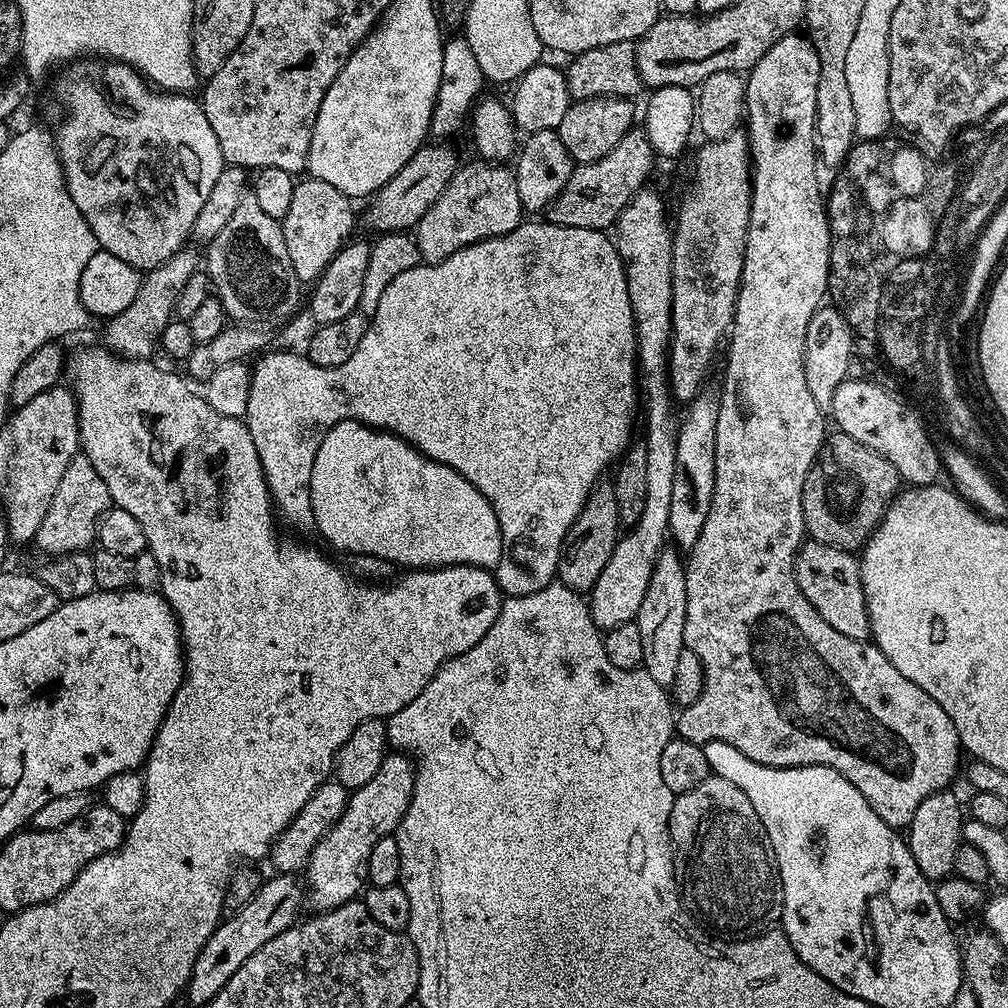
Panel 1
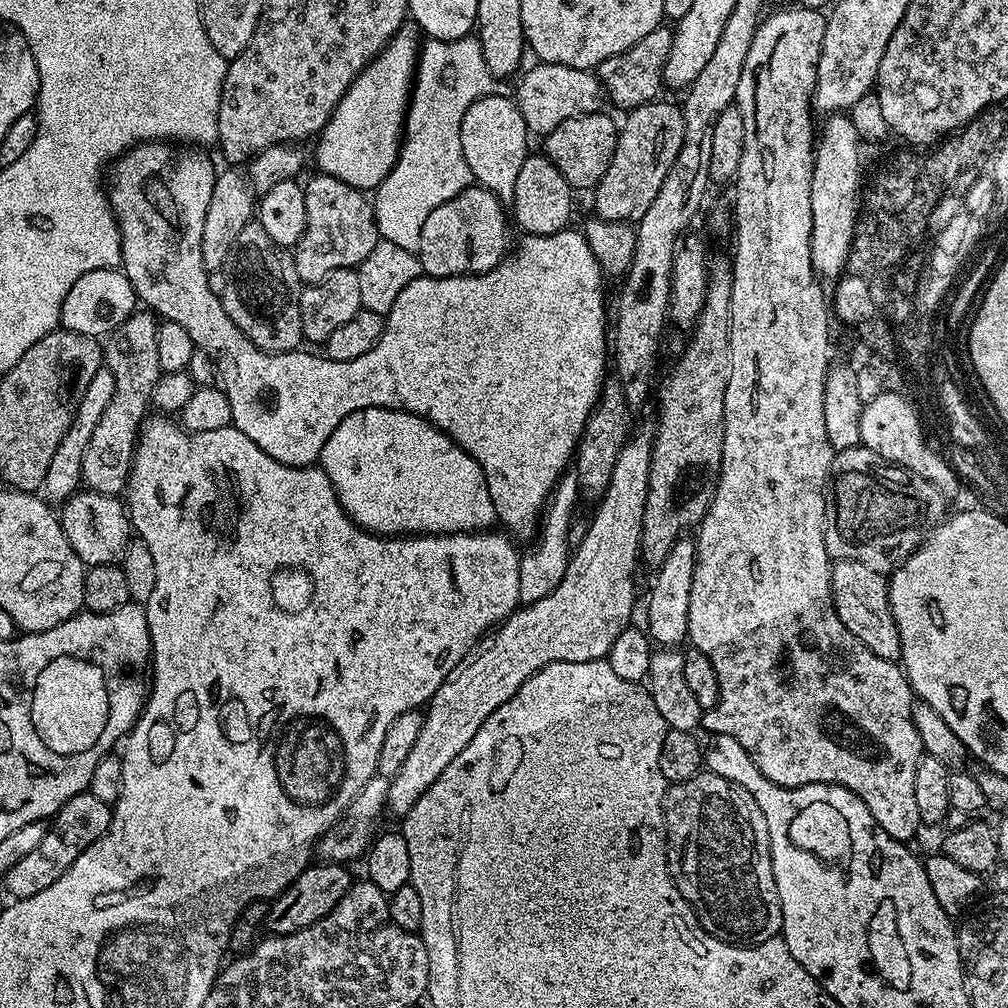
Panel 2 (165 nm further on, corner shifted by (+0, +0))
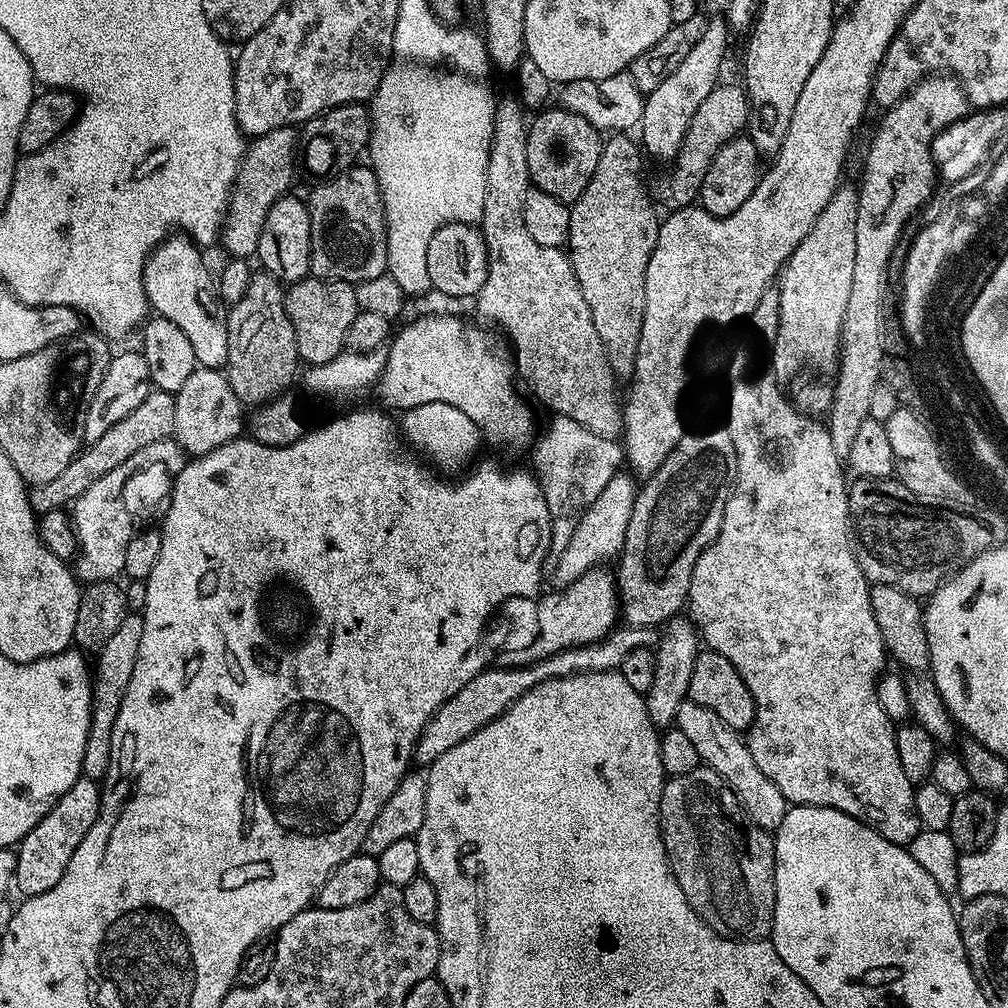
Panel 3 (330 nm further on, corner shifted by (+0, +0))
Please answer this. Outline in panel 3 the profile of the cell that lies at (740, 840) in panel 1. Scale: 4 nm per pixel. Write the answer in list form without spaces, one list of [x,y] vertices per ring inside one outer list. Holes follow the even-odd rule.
[[[701,766],[690,774],[665,779],[660,799],[660,833],[664,839],[664,855],[668,857],[668,862],[672,865],[672,873],[678,886],[682,886],[682,894],[686,894],[686,902],[718,935],[741,940],[763,940],[771,933],[774,906],[776,905],[775,839],[765,829],[759,828],[748,819],[747,814],[744,813],[744,807],[740,804],[740,799],[732,793],[728,788],[728,783],[713,768]]]

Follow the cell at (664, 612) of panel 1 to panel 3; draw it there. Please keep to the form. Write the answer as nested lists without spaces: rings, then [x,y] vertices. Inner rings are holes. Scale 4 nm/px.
[[[689,699],[678,706],[674,727],[686,734],[688,741],[694,745],[694,750],[698,750],[701,761],[728,783],[728,788],[740,799],[744,813],[752,823],[765,830],[780,827],[782,818],[786,818],[788,813],[789,802],[782,790],[778,790],[778,786],[774,786],[774,782],[770,782],[770,778],[766,778],[766,774],[758,770],[754,758],[750,758],[750,750],[741,733],[726,726],[726,722],[722,722],[722,718],[714,714],[714,710],[706,710],[706,706],[698,706],[698,702]]]

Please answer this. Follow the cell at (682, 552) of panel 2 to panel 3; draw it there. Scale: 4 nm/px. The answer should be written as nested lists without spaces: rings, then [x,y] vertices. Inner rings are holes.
[[[677,614],[663,625],[654,648],[656,653],[654,682],[650,682],[650,690],[643,693],[650,722],[657,730],[667,729],[676,719],[678,706],[682,706],[682,702],[688,699],[690,677],[694,675],[696,654],[701,651],[701,648],[696,626],[687,615]]]

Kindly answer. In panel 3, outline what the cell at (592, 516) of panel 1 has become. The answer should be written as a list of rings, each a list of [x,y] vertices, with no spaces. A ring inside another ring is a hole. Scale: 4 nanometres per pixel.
[[[612,134],[604,140],[598,166],[586,190],[582,190],[577,200],[571,201],[566,245],[568,260],[578,278],[582,298],[586,298],[586,306],[590,306],[590,318],[594,318],[594,330],[598,330],[598,338],[602,338],[606,362],[610,362],[610,370],[620,382],[631,381],[634,374],[638,338],[642,338],[642,318],[646,314],[646,266],[650,262],[650,254],[654,254],[654,242],[658,242],[661,222],[661,217],[656,216],[657,205],[640,177],[641,145],[630,137],[628,134]]]

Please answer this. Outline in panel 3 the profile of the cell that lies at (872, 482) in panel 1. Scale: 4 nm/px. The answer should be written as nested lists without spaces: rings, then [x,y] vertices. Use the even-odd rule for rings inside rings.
[[[856,478],[853,481],[848,490],[848,519],[852,549],[858,566],[862,566],[864,577],[873,585],[885,584],[891,588],[901,588],[907,596],[927,598],[945,580],[955,576],[970,561],[981,556],[987,548],[993,547],[993,529],[988,529],[986,526],[988,524],[983,519],[975,520],[974,517],[967,516],[969,514],[967,511],[943,506],[931,508],[919,500],[906,502],[906,498],[912,496],[886,494],[886,480]]]

